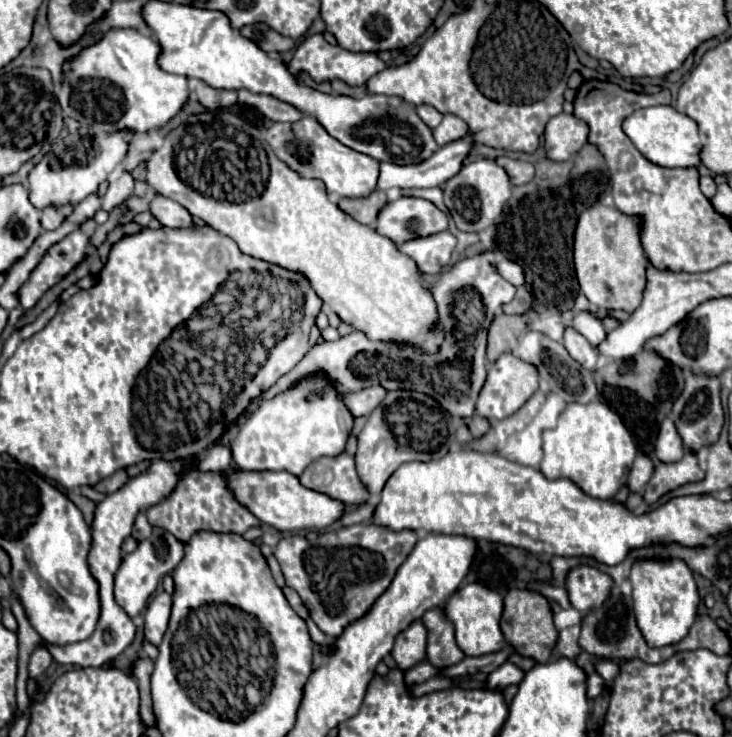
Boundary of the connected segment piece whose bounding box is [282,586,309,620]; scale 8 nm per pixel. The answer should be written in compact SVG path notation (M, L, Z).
M288 586L282 588L282 591L292 609L294 609L302 619L306 620L309 617L308 609L306 609L296 591Z

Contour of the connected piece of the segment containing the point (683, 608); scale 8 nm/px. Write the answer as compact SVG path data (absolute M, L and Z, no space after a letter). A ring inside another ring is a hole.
M680 559L674 561L638 561L632 565L630 583L634 587L634 613L640 633L650 647L664 647L682 641L698 615L698 587L692 571Z

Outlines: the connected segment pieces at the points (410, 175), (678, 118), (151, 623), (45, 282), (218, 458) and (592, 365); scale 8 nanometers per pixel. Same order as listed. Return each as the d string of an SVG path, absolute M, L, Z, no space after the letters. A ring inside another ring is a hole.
M458 139L444 147L440 147L430 159L418 165L394 165L394 163L380 163L380 179L378 189L386 191L390 187L410 189L410 187L438 187L454 177L462 161L472 149L472 141Z
M656 105L634 111L630 117L624 119L622 131L628 135L628 139L634 143L634 147L652 163L660 167L696 167L700 165L700 137L698 137L698 125L678 113L670 105Z
M166 591L158 593L144 615L144 637L154 643L160 645L166 627L168 627L168 619L170 619L170 607L172 607L172 595L168 595Z
M74 231L56 245L52 245L36 269L30 273L28 281L18 291L18 301L24 311L30 311L38 299L64 279L84 257L90 241L82 231Z
M214 445L208 453L198 459L202 471L224 471L232 463L232 451L228 445Z
M566 327L566 333L564 333L564 347L568 349L570 357L572 357L574 361L578 361L584 369L596 371L598 353L594 351L594 347L592 347L574 327Z

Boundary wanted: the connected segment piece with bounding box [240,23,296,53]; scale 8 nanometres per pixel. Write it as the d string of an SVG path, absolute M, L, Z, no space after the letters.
M256 23L256 25L246 25L240 29L240 33L252 41L256 41L264 51L268 53L284 53L294 49L296 41L290 37L282 37L280 33L276 33L272 27L264 25L264 23Z

